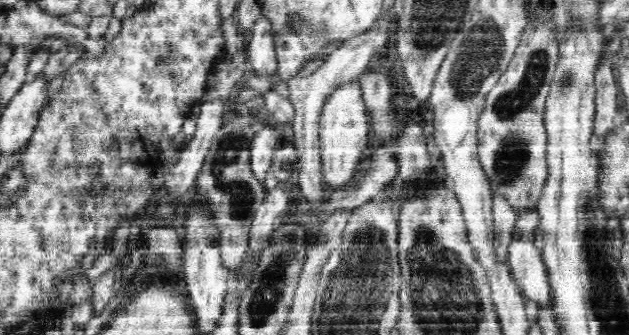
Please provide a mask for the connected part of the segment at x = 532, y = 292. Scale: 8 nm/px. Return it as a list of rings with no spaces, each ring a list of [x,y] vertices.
[[[517,229],[515,238],[509,245],[508,263],[524,297],[534,301],[538,309],[553,309],[556,293],[550,285],[543,250],[537,249],[533,243],[522,243]]]

